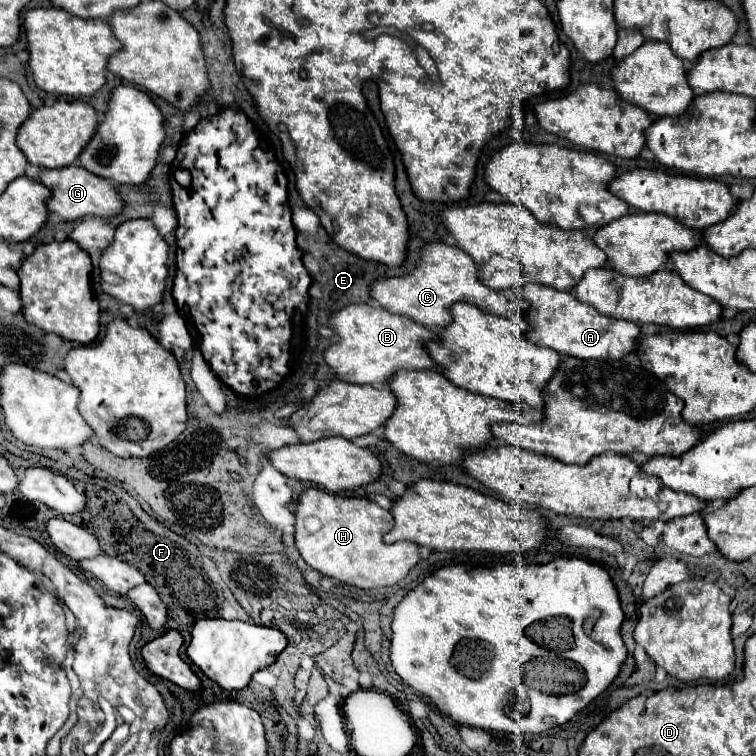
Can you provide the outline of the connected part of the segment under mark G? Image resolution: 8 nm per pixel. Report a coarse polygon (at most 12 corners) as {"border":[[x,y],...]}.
{"border":[[82,166],[42,170],[52,214],[74,222],[124,208],[116,186]]}

